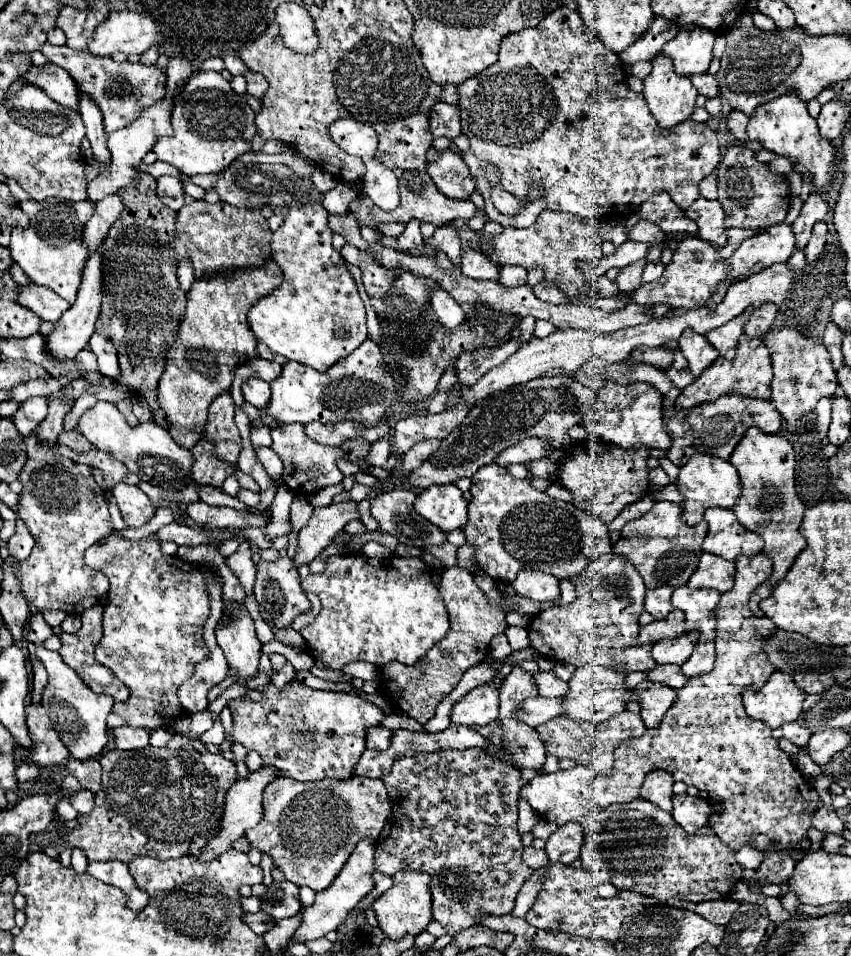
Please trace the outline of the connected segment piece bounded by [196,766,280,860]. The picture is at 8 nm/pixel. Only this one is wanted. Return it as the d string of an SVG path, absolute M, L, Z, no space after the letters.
M262 766L260 770L248 772L246 778L238 778L238 780L232 784L232 788L228 790L226 800L224 800L224 818L222 818L222 822L220 822L220 834L218 834L216 838L212 838L212 840L208 842L208 846L206 846L202 852L196 854L200 860L208 860L208 856L214 858L216 854L222 854L224 850L228 850L228 848L232 846L232 842L234 842L236 838L244 836L246 830L256 828L256 822L260 822L262 816L264 816L264 806L262 806L262 804L264 804L264 790L266 790L268 782L272 782L272 780L278 778L278 776L280 776L280 774L278 774L278 770L276 770L274 766Z

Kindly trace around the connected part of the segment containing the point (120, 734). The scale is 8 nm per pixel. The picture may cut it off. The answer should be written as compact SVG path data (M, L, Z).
M120 726L112 730L112 738L118 750L140 750L148 746L150 730L148 728L132 728L132 726Z

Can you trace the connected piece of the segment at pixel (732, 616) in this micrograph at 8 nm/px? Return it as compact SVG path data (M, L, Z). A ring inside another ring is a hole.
M760 550L758 554L752 556L740 554L734 562L736 562L734 586L730 592L720 594L720 602L716 608L716 640L714 640L716 660L712 672L690 678L686 686L678 690L676 702L668 708L668 714L664 714L656 730L648 730L640 738L628 740L620 748L616 748L614 766L608 774L594 774L590 768L576 766L572 770L560 770L556 774L534 776L520 790L520 798L526 800L542 820L550 820L558 826L566 822L582 822L582 818L594 816L614 802L630 802L640 796L640 788L648 772L666 768L674 776L674 780L682 780L684 784L704 788L710 794L712 804L716 804L716 800L724 802L724 810L718 816L710 818L710 828L722 838L722 842L728 842L732 850L740 850L750 840L752 834L768 834L772 842L780 844L778 848L782 850L798 848L798 842L806 838L806 832L812 826L812 816L822 806L818 792L810 788L804 782L798 768L790 764L788 754L778 748L778 740L772 736L770 728L764 722L750 718L742 706L742 690L746 686L760 688L762 682L768 678L768 674L776 670L768 662L760 646L760 638L776 632L776 626L768 618L756 618L748 608L750 592L762 582L766 582L772 574L772 560L764 550Z

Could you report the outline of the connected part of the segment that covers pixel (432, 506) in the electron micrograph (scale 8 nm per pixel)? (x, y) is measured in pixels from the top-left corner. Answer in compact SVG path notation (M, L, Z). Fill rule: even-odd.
M456 484L422 490L414 502L414 510L444 532L462 528L468 522L468 502Z

